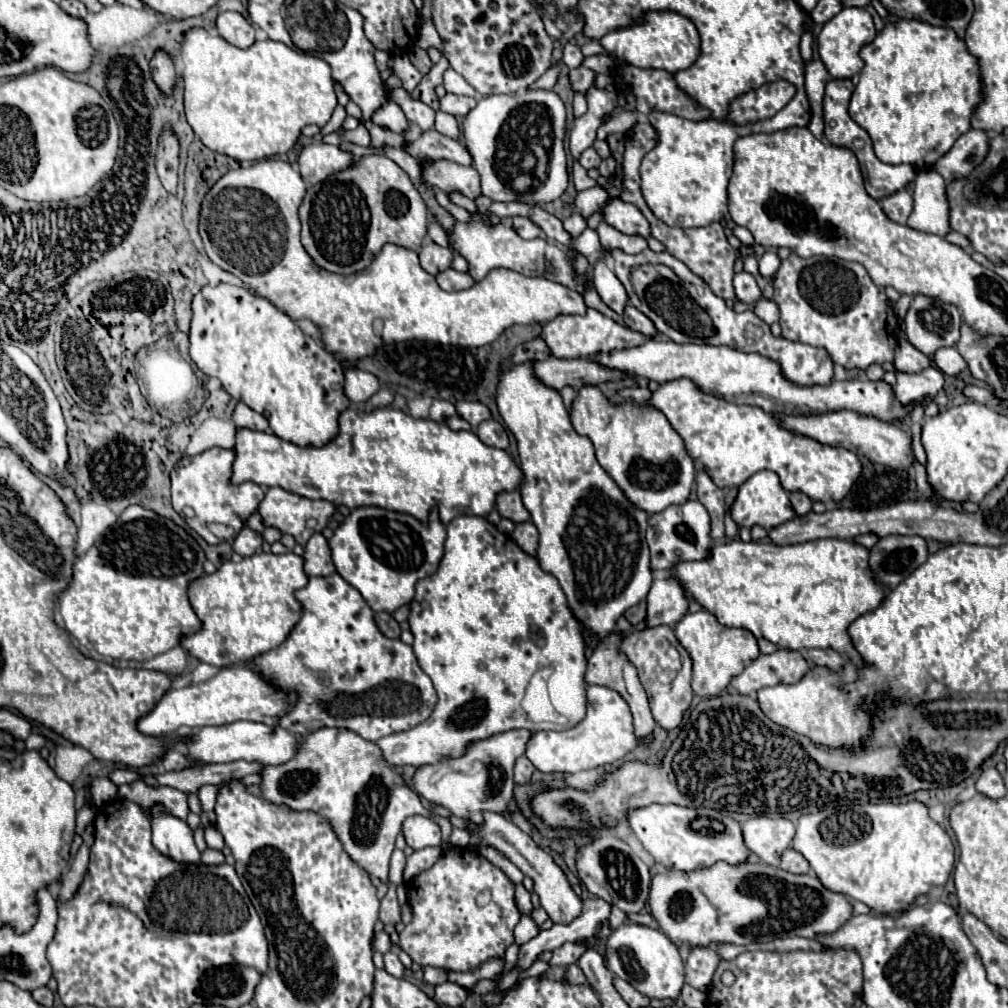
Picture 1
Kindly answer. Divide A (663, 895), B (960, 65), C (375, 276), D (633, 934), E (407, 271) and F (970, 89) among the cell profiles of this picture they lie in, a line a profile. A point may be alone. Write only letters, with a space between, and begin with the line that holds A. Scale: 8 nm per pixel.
A
B F
C E
D

